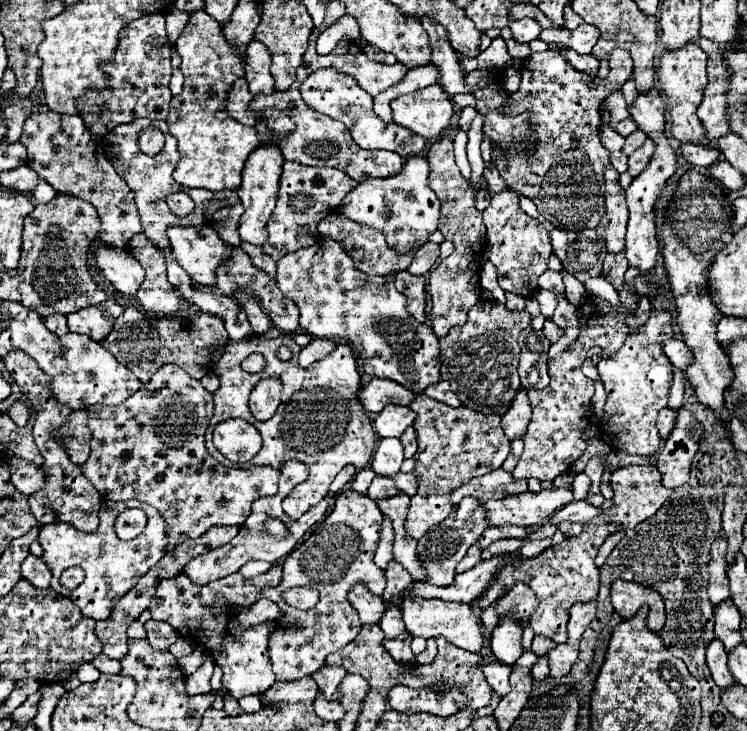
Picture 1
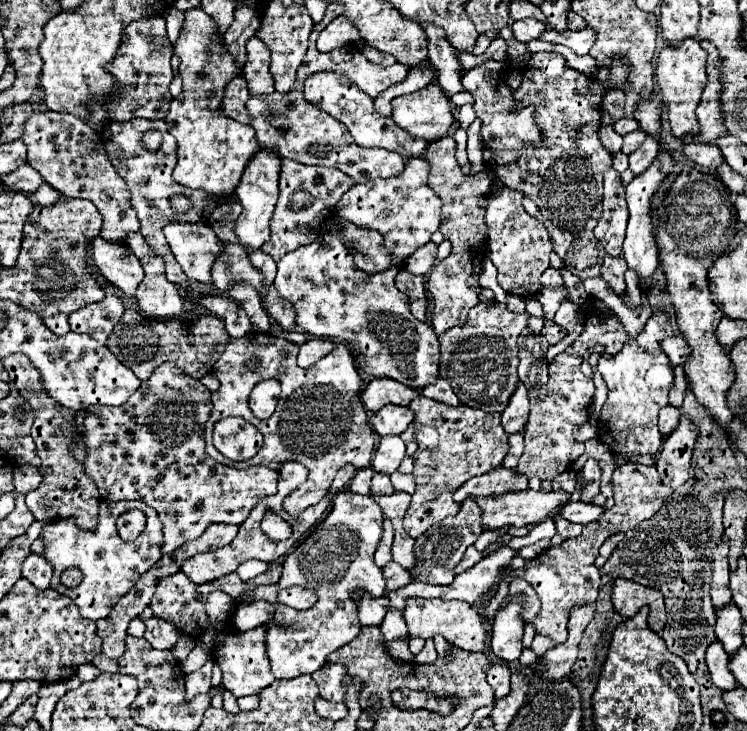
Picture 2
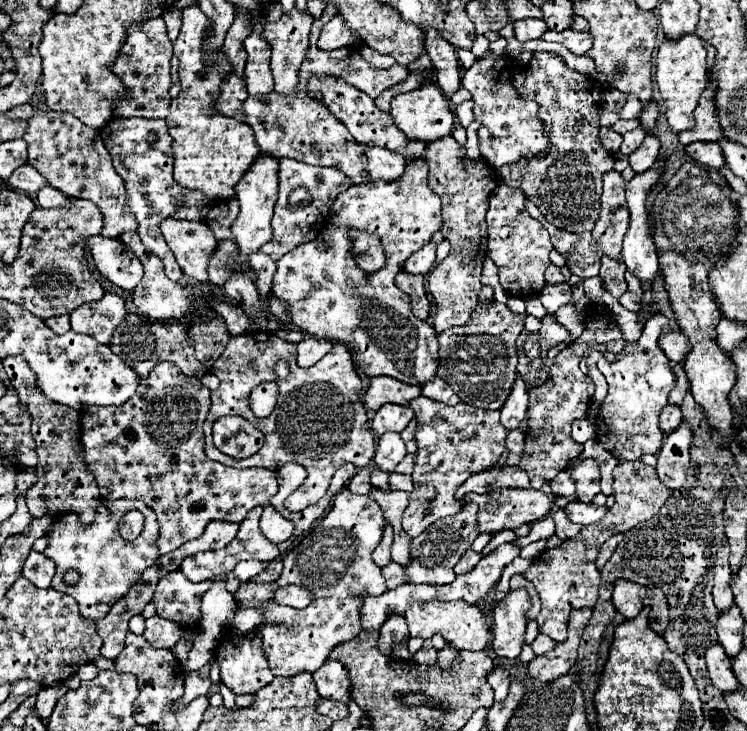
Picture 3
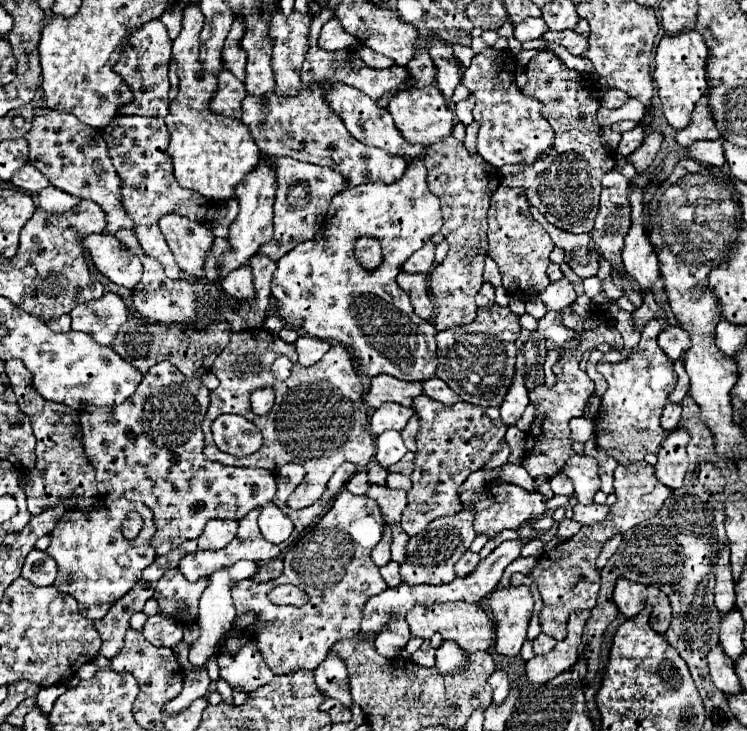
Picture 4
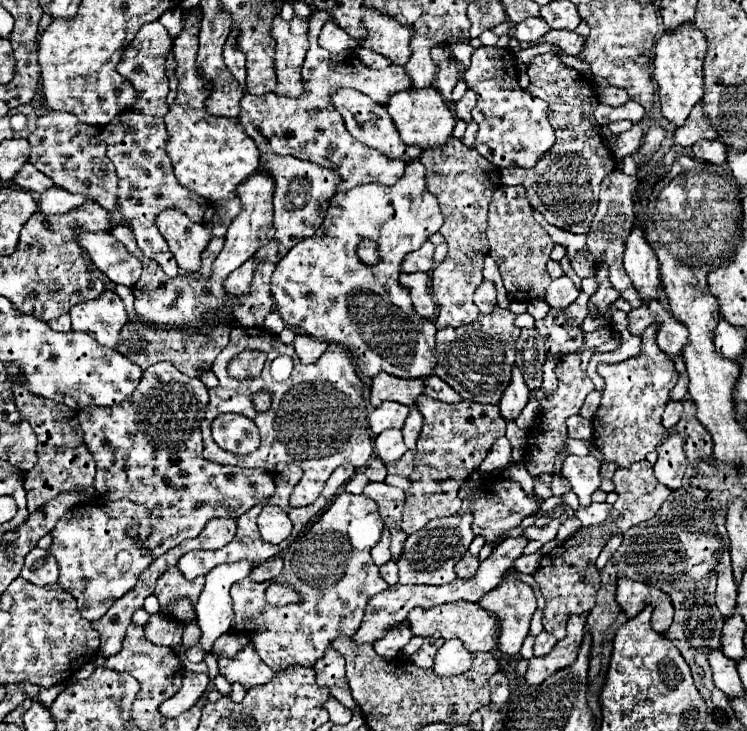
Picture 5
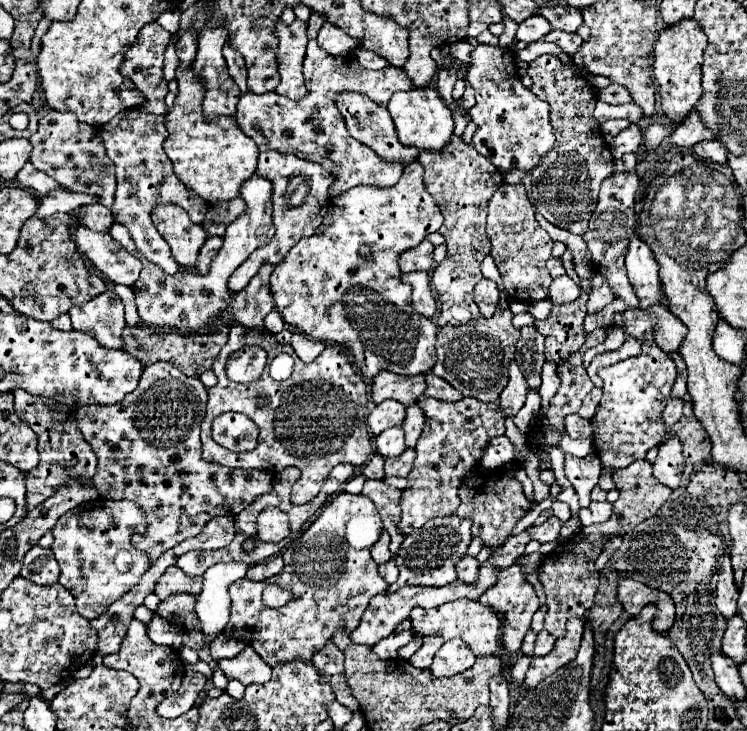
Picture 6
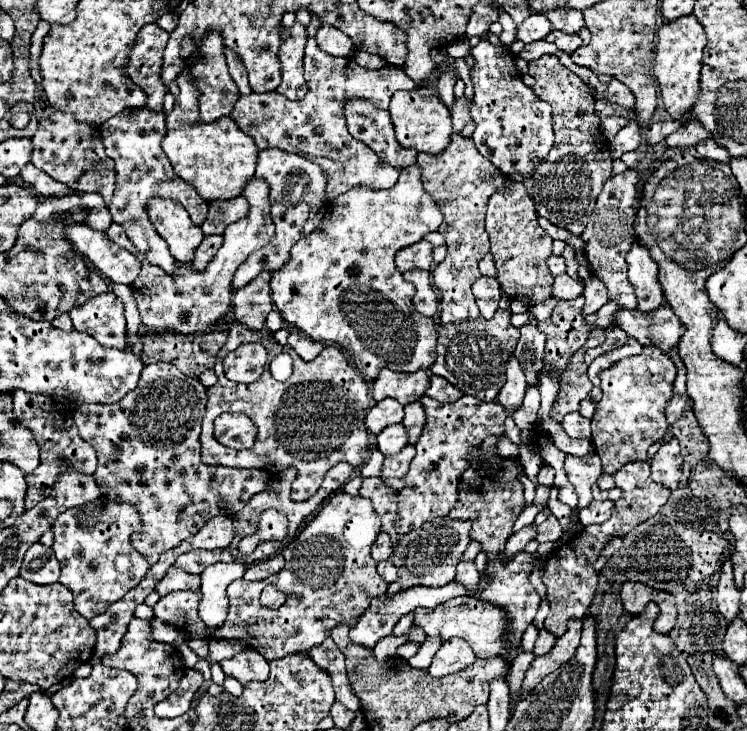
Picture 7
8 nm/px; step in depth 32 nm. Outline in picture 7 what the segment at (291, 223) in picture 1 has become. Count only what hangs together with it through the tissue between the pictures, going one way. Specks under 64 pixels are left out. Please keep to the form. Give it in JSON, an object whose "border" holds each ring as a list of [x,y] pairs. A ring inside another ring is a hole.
{"border":[[[276,148],[270,150],[262,150],[258,154],[258,166],[256,166],[256,176],[258,178],[266,178],[270,184],[270,200],[272,200],[272,220],[276,226],[276,234],[272,236],[270,244],[266,244],[264,248],[260,248],[260,252],[256,252],[256,256],[250,256],[248,262],[244,262],[238,270],[236,276],[232,280],[232,288],[238,290],[242,286],[246,286],[252,278],[256,278],[262,270],[270,270],[276,272],[278,268],[282,268],[288,260],[290,248],[304,236],[312,234],[320,220],[326,214],[326,198],[324,198],[324,190],[326,190],[326,176],[322,172],[322,168],[298,154],[288,154]]]}

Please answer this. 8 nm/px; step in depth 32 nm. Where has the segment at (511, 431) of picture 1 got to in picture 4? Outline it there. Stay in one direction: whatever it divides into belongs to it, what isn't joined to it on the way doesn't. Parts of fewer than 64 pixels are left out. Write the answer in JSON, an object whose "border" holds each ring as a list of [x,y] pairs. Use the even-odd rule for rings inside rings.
{"border":[[[516,372],[514,382],[512,382],[502,406],[500,406],[502,422],[506,426],[516,426],[516,422],[522,418],[526,406],[528,406],[528,388],[526,388],[524,378],[520,376],[520,372]]]}

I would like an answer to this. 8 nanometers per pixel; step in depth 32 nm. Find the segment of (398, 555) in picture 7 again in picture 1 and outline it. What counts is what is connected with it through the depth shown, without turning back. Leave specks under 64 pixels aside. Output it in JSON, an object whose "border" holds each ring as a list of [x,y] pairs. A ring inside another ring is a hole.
{"border":[[[462,498],[456,504],[456,512],[452,512],[444,522],[434,526],[430,530],[430,538],[424,536],[418,540],[418,556],[428,570],[428,582],[434,586],[448,586],[454,582],[456,576],[456,564],[466,556],[466,550],[476,544],[480,534],[488,528],[486,522],[486,510],[482,508],[482,502],[478,498]]]}

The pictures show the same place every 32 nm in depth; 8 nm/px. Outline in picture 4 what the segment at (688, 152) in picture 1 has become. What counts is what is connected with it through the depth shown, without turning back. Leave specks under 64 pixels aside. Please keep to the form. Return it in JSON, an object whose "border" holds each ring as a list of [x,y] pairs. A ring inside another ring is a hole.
{"border":[[[722,140],[716,142],[696,142],[692,146],[688,146],[690,150],[690,158],[700,162],[700,164],[708,164],[708,166],[724,166],[726,158],[724,158],[724,148],[722,148]]]}

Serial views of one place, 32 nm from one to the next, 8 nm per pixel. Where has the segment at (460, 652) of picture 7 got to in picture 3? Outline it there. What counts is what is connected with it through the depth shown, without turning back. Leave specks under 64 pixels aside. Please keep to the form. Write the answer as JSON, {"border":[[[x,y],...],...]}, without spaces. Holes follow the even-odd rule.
{"border":[[[448,644],[448,646],[438,654],[438,664],[440,664],[440,668],[452,666],[456,660],[458,660],[458,650],[456,650],[452,644]]]}

